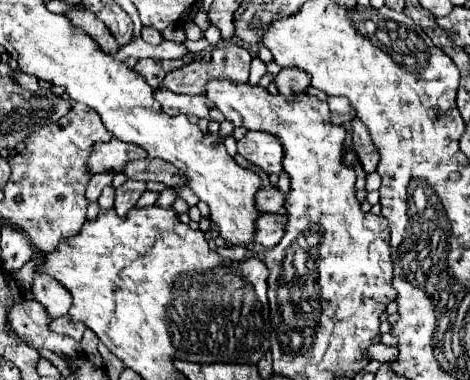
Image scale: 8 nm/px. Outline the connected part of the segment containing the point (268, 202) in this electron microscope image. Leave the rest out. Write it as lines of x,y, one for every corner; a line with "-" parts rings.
245,158
241,160
241,166
247,168
247,170
251,170
251,172
255,172
255,174
259,174
261,180
263,180
263,184
261,184
261,188
257,190
257,196
255,196
255,206
257,206
257,210
259,210
259,212
285,214
285,196
269,182
269,176
267,176
261,168
257,168
255,164
249,164
249,160
245,160

